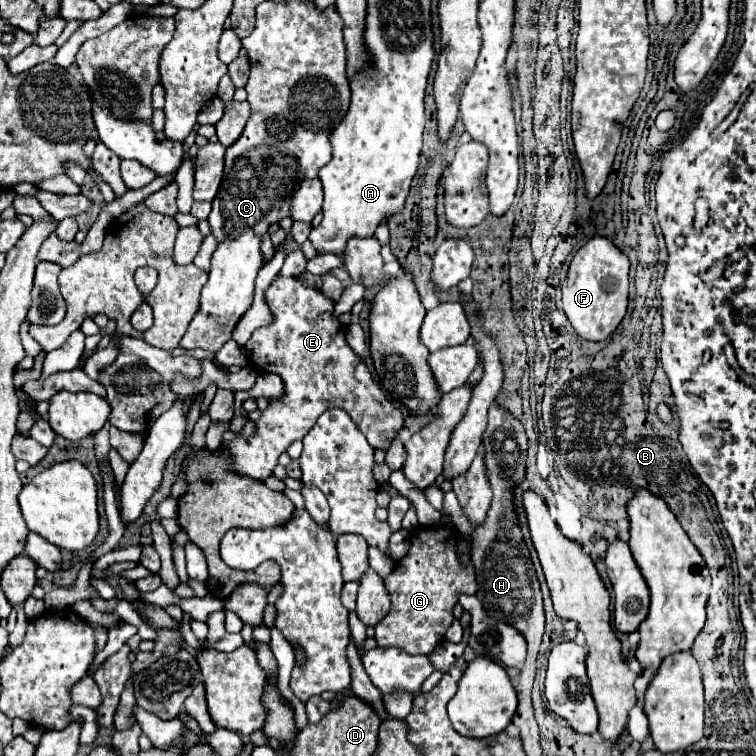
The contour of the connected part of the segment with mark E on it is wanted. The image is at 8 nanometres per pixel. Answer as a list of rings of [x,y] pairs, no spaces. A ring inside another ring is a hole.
[[[285,276],[273,278],[265,292],[265,302],[271,308],[275,322],[251,334],[245,344],[245,354],[255,372],[277,374],[283,380],[283,394],[281,398],[269,400],[269,406],[255,422],[257,430],[251,438],[225,442],[225,452],[231,458],[231,472],[265,480],[273,474],[279,454],[283,454],[295,440],[301,440],[329,408],[345,410],[365,434],[367,442],[385,452],[403,428],[403,414],[375,384],[363,358],[359,358],[345,342],[345,328],[333,318],[335,302],[301,280]],[[351,388],[353,394],[357,388],[357,398],[351,398]]]

